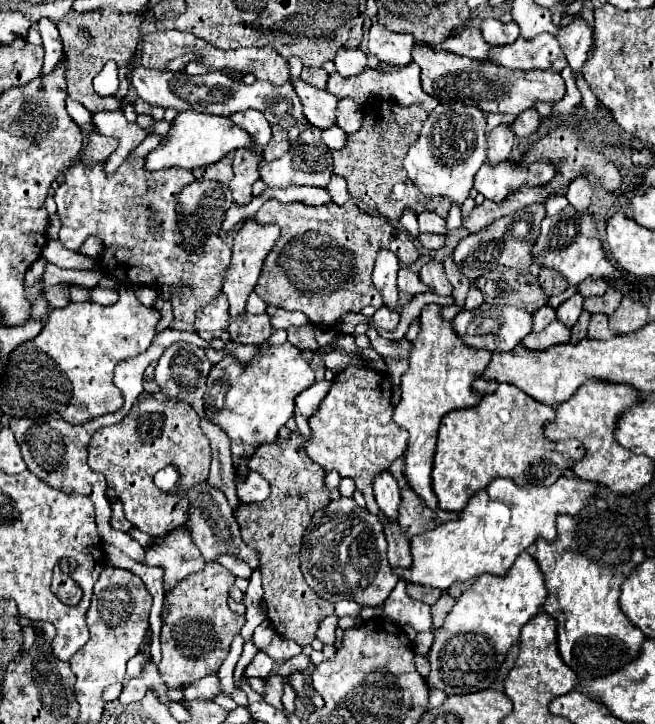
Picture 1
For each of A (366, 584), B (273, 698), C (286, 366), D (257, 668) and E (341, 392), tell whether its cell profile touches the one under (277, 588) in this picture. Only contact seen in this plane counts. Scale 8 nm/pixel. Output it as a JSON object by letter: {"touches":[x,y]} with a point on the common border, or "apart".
{"A":{"touches":[299,558]},"B":"apart","C":{"touches":[256,449]},"D":"apart","E":{"touches":[311,459]}}

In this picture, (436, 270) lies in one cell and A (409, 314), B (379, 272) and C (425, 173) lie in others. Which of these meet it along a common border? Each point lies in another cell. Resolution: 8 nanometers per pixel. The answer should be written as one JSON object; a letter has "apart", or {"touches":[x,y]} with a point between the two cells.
{"A":{"touches":[442,295]},"B":"apart","C":"apart"}

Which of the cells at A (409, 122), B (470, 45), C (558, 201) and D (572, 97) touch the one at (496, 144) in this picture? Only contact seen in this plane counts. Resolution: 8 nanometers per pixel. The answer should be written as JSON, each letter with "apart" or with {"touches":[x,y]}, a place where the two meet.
{"A":"apart","B":"apart","C":"apart","D":"apart"}

